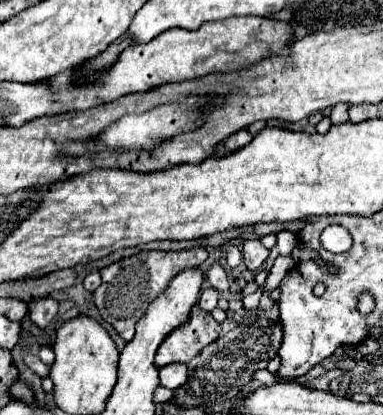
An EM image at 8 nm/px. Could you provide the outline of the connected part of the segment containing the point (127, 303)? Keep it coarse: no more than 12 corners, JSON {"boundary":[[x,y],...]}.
{"boundary":[[204,247],[146,251],[100,271],[102,319],[128,343],[148,303]]}

